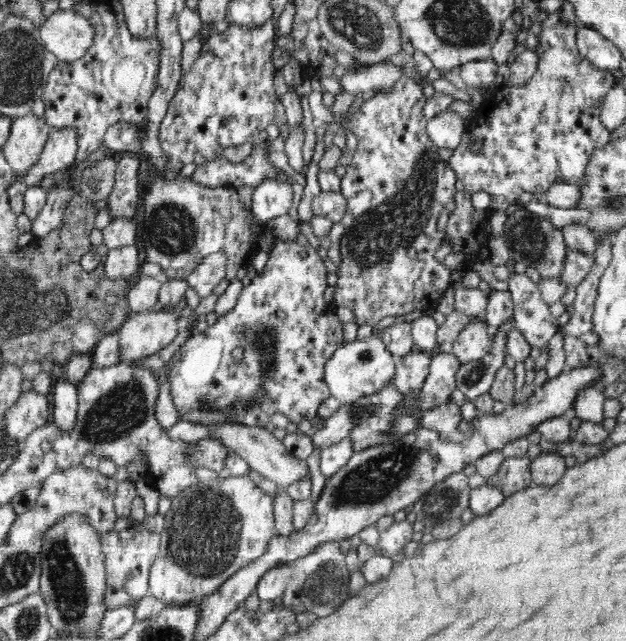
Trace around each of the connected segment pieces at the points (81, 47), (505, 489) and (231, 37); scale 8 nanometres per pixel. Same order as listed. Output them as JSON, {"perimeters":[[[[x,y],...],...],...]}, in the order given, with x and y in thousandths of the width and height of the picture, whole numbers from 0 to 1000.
{"perimeters":[[[[115,16],[86,19],[65,41],[69,73],[93,95],[109,97],[136,86],[150,50],[134,25]]],[[[847,711],[807,715],[796,738],[780,744],[778,754],[792,760],[807,777],[813,777],[818,771],[829,768],[850,752]]],[[[438,25],[409,44],[377,39],[366,41],[355,56],[340,53],[315,89],[313,97],[292,114],[288,139],[272,159],[267,179],[256,197],[256,223],[272,242],[272,259],[257,275],[284,276],[288,265],[300,256],[321,257],[342,250],[356,248],[356,237],[366,228],[380,228],[393,222],[403,223],[415,204],[436,192],[439,181],[439,145],[436,128],[438,103],[435,83],[444,61],[444,37]]]]}

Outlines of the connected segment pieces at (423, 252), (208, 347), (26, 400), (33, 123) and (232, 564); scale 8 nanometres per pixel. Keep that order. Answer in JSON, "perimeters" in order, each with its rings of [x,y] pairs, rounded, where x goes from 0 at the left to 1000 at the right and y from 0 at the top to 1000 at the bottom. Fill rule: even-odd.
{"perimeters":[[[[647,117],[641,119],[633,133],[625,139],[623,145],[607,144],[586,159],[580,159],[573,172],[569,172],[559,183],[561,204],[569,211],[570,231],[565,236],[564,246],[558,259],[553,261],[553,268],[545,278],[545,301],[554,315],[554,326],[545,346],[550,349],[550,368],[546,368],[545,388],[543,388],[543,415],[537,421],[540,437],[537,440],[537,452],[534,452],[534,477],[546,480],[559,480],[565,487],[565,499],[575,509],[597,509],[607,499],[620,496],[620,493],[639,493],[658,484],[682,484],[693,479],[706,457],[717,446],[720,423],[706,409],[696,406],[693,396],[700,385],[709,374],[711,362],[700,359],[700,340],[703,331],[711,324],[716,315],[725,312],[728,295],[725,287],[730,281],[727,268],[714,257],[703,242],[700,240],[698,228],[685,217],[681,206],[682,187],[674,181],[674,168],[677,168],[682,153],[676,145],[676,137],[671,131],[652,122]]],[[[447,371],[438,374],[425,415],[396,446],[388,448],[374,480],[348,493],[345,504],[329,512],[324,520],[312,518],[288,543],[288,560],[276,566],[267,590],[267,596],[272,599],[270,613],[284,649],[294,658],[319,661],[329,669],[355,666],[355,661],[383,661],[385,666],[395,668],[423,668],[431,649],[438,649],[441,643],[450,643],[460,655],[470,657],[473,661],[487,654],[503,652],[508,633],[529,616],[516,585],[519,568],[534,552],[534,548],[551,532],[550,520],[546,520],[548,504],[540,498],[534,477],[518,470],[518,454],[524,446],[521,431],[522,421],[516,406],[498,381],[479,382],[466,376],[452,378]],[[375,543],[387,543],[383,565],[377,565]]],[[[51,607],[34,612],[26,630],[8,646],[10,668],[34,691],[45,677],[70,665],[80,652],[77,621]]],[[[51,173],[38,181],[19,184],[13,218],[2,232],[10,250],[16,254],[16,261],[22,264],[22,271],[38,270],[43,262],[48,262],[61,250],[81,201],[69,181],[62,183]]],[[[316,729],[315,752],[291,764],[278,778],[264,803],[257,835],[257,856],[241,888],[240,925],[268,944],[316,942],[326,931],[342,927],[387,886],[414,872],[431,841],[439,835],[435,780],[422,764],[396,743],[350,741],[342,730]]]]}

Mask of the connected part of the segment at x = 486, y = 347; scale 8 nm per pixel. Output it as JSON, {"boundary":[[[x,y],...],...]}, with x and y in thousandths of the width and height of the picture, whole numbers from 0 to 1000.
{"boundary":[[[757,495],[757,502],[724,529],[720,551],[735,568],[760,566],[776,554],[783,554],[788,532],[783,515],[775,509],[770,495]]]}

